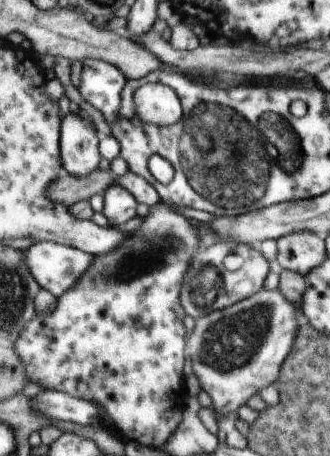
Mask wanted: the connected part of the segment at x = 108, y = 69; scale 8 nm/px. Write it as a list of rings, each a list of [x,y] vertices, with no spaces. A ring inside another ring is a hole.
[[[82,59],[81,68],[81,82],[77,88],[80,96],[101,112],[109,126],[117,123],[124,74],[116,66],[98,59]]]

